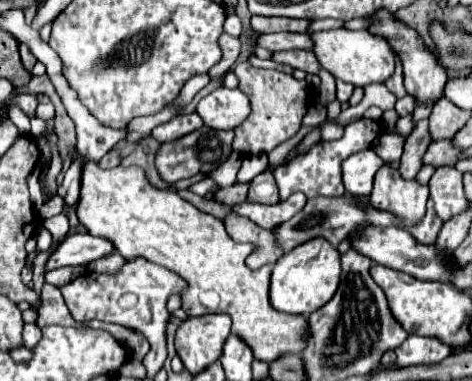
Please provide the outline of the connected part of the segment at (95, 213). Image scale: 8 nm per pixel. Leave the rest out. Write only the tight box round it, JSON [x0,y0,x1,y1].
[76,161,308,363]

